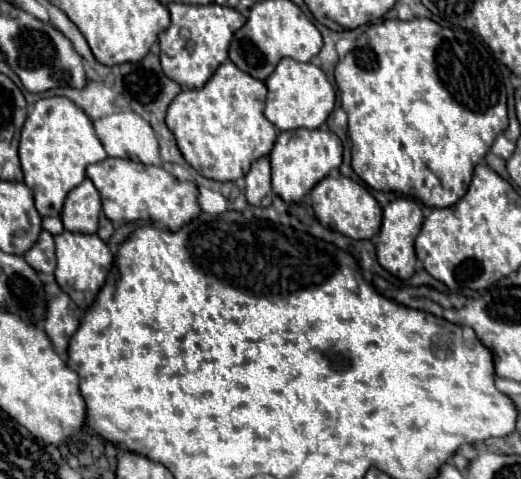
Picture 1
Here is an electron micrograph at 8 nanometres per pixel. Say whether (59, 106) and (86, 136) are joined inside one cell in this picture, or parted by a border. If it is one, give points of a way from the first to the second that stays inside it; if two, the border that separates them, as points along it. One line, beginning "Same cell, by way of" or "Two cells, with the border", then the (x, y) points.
Same cell, by way of (69, 110)

